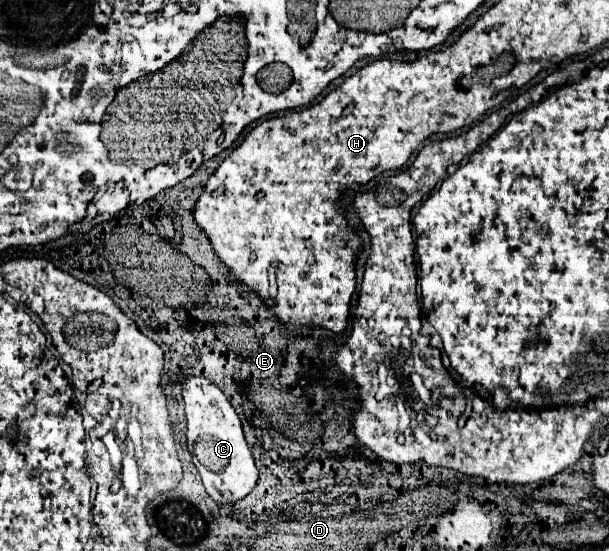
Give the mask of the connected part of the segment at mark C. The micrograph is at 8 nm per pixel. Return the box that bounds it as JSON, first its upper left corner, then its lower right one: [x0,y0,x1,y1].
[183,377,259,505]

